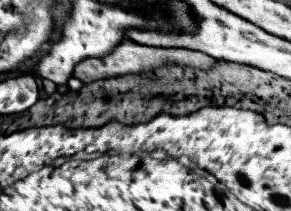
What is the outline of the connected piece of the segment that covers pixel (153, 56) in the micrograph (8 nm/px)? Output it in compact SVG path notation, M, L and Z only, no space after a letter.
M121 40L121 44L109 52L103 58L85 58L81 60L75 68L73 68L73 76L81 82L95 82L95 80L103 80L103 78L115 78L121 74L129 74L129 72L141 72L147 68L157 68L157 64L185 64L185 66L193 66L193 68L211 68L217 60L211 56L205 56L203 52L193 52L193 50L185 50L185 48L145 48L141 44L133 44L131 40Z

